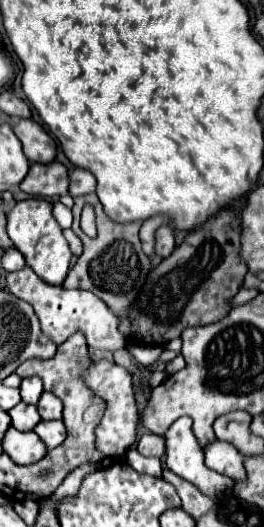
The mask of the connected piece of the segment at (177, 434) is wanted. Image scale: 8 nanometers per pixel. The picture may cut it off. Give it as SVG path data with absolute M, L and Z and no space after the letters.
M179 417L171 427L169 427L169 431L165 433L165 439L167 439L167 467L175 473L175 475L179 475L179 477L183 477L183 479L187 479L187 481L191 481L203 495L207 495L207 497L211 497L215 503L223 503L227 497L231 497L233 495L233 485L235 485L235 481L231 481L229 477L225 477L225 475L219 475L219 473L215 473L215 471L211 471L211 469L207 469L205 467L205 455L203 455L203 449L199 449L199 443L195 441L195 435L193 435L193 431L191 431L191 417Z

